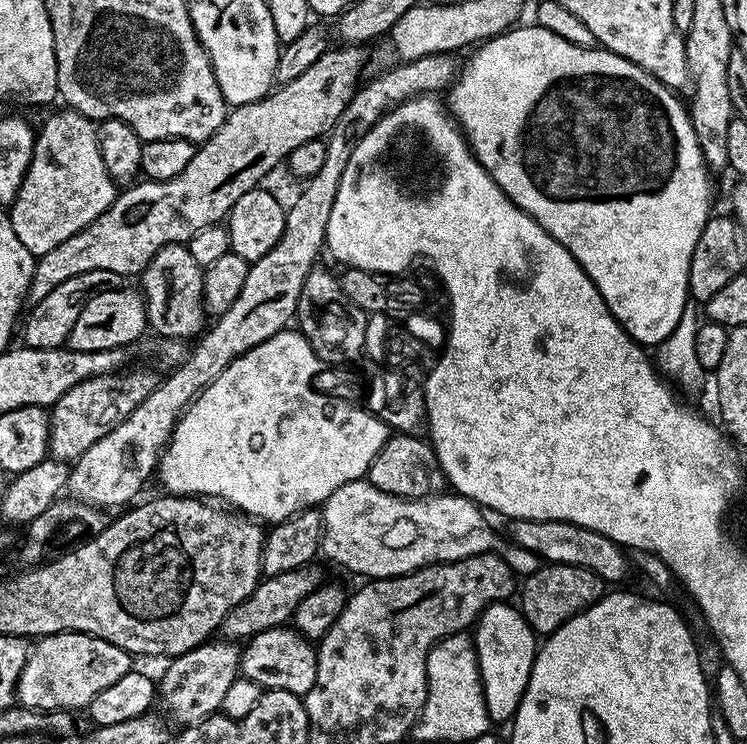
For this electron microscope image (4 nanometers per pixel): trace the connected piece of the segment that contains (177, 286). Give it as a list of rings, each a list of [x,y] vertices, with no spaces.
[[[171,244],[145,266],[142,273],[142,295],[148,311],[148,327],[155,335],[169,340],[191,341],[205,331],[204,269],[194,262],[194,254],[183,244]]]

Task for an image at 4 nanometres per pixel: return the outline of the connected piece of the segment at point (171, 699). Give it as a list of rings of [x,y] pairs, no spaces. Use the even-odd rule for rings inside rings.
[[[227,638],[219,639],[200,644],[181,656],[171,657],[164,677],[159,677],[159,703],[164,703],[165,710],[177,720],[177,725],[196,724],[207,716],[217,715],[222,698],[226,698],[226,690],[230,690],[232,683],[238,679],[241,645]]]

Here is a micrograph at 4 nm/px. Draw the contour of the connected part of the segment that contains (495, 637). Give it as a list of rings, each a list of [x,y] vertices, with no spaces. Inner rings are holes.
[[[511,603],[492,604],[474,625],[476,657],[489,721],[507,725],[522,702],[532,663],[538,651],[538,636],[526,622],[524,613]]]

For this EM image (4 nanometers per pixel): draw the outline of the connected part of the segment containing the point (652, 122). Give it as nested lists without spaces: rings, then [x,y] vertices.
[[[513,26],[501,36],[483,41],[475,49],[476,52],[468,60],[468,65],[459,69],[454,83],[446,96],[446,104],[455,121],[460,125],[476,160],[498,182],[501,190],[520,207],[530,218],[534,218],[562,247],[573,256],[580,269],[588,275],[590,282],[602,294],[602,302],[614,314],[614,318],[632,339],[641,346],[657,346],[667,338],[678,326],[683,307],[690,299],[688,295],[688,275],[690,274],[690,258],[694,254],[694,246],[698,246],[698,238],[713,215],[712,180],[710,169],[704,162],[698,138],[694,134],[694,126],[689,109],[679,100],[677,93],[666,87],[658,78],[651,76],[642,66],[634,66],[626,58],[608,51],[607,48],[593,46],[583,48],[574,42],[566,42],[566,38],[558,38],[550,30],[539,26],[520,28]]]

